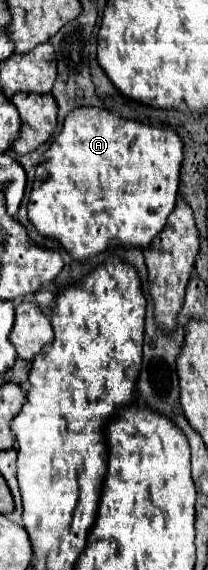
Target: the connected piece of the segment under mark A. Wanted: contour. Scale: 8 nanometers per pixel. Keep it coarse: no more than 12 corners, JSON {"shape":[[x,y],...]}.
{"shape":[[74,107],[28,217],[86,261],[174,209],[174,129]]}

